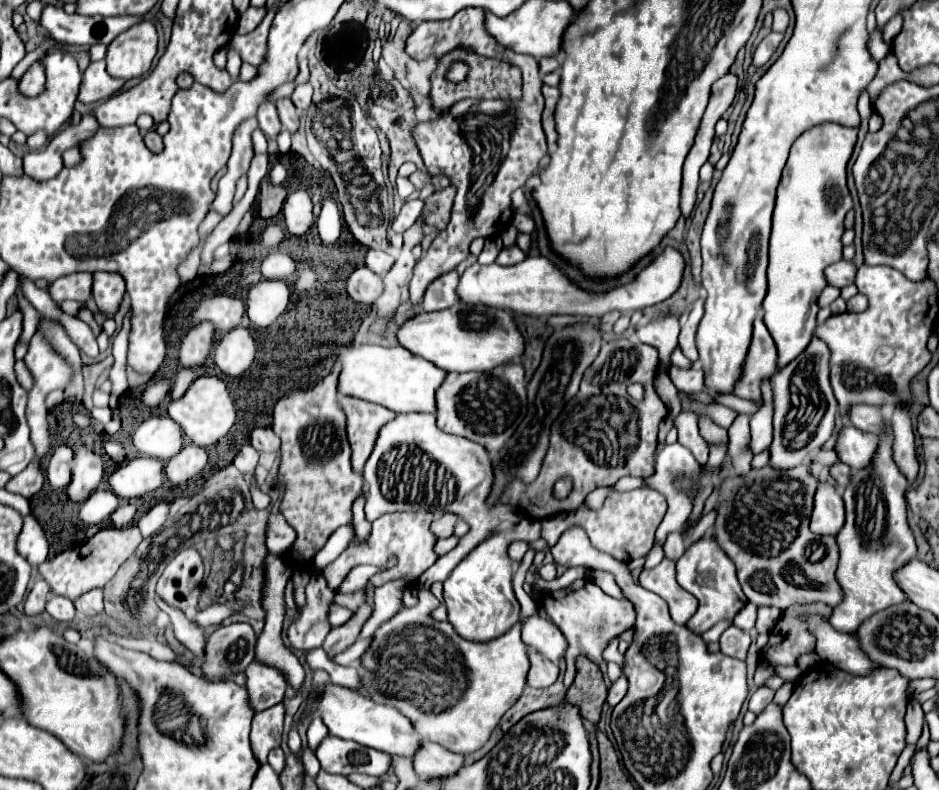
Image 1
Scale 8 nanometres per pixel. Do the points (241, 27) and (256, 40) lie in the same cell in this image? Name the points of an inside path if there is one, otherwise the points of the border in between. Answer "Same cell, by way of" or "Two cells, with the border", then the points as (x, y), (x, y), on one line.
Two cells, with the border (235, 34), (247, 35), (248, 33), (251, 33), (262, 22), (262, 19), (264, 19), (264, 17), (266, 16), (268, 7)

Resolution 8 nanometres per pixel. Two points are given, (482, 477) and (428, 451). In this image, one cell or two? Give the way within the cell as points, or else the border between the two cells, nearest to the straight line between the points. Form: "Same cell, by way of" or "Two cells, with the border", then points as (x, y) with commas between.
Same cell, by way of (455, 460)

